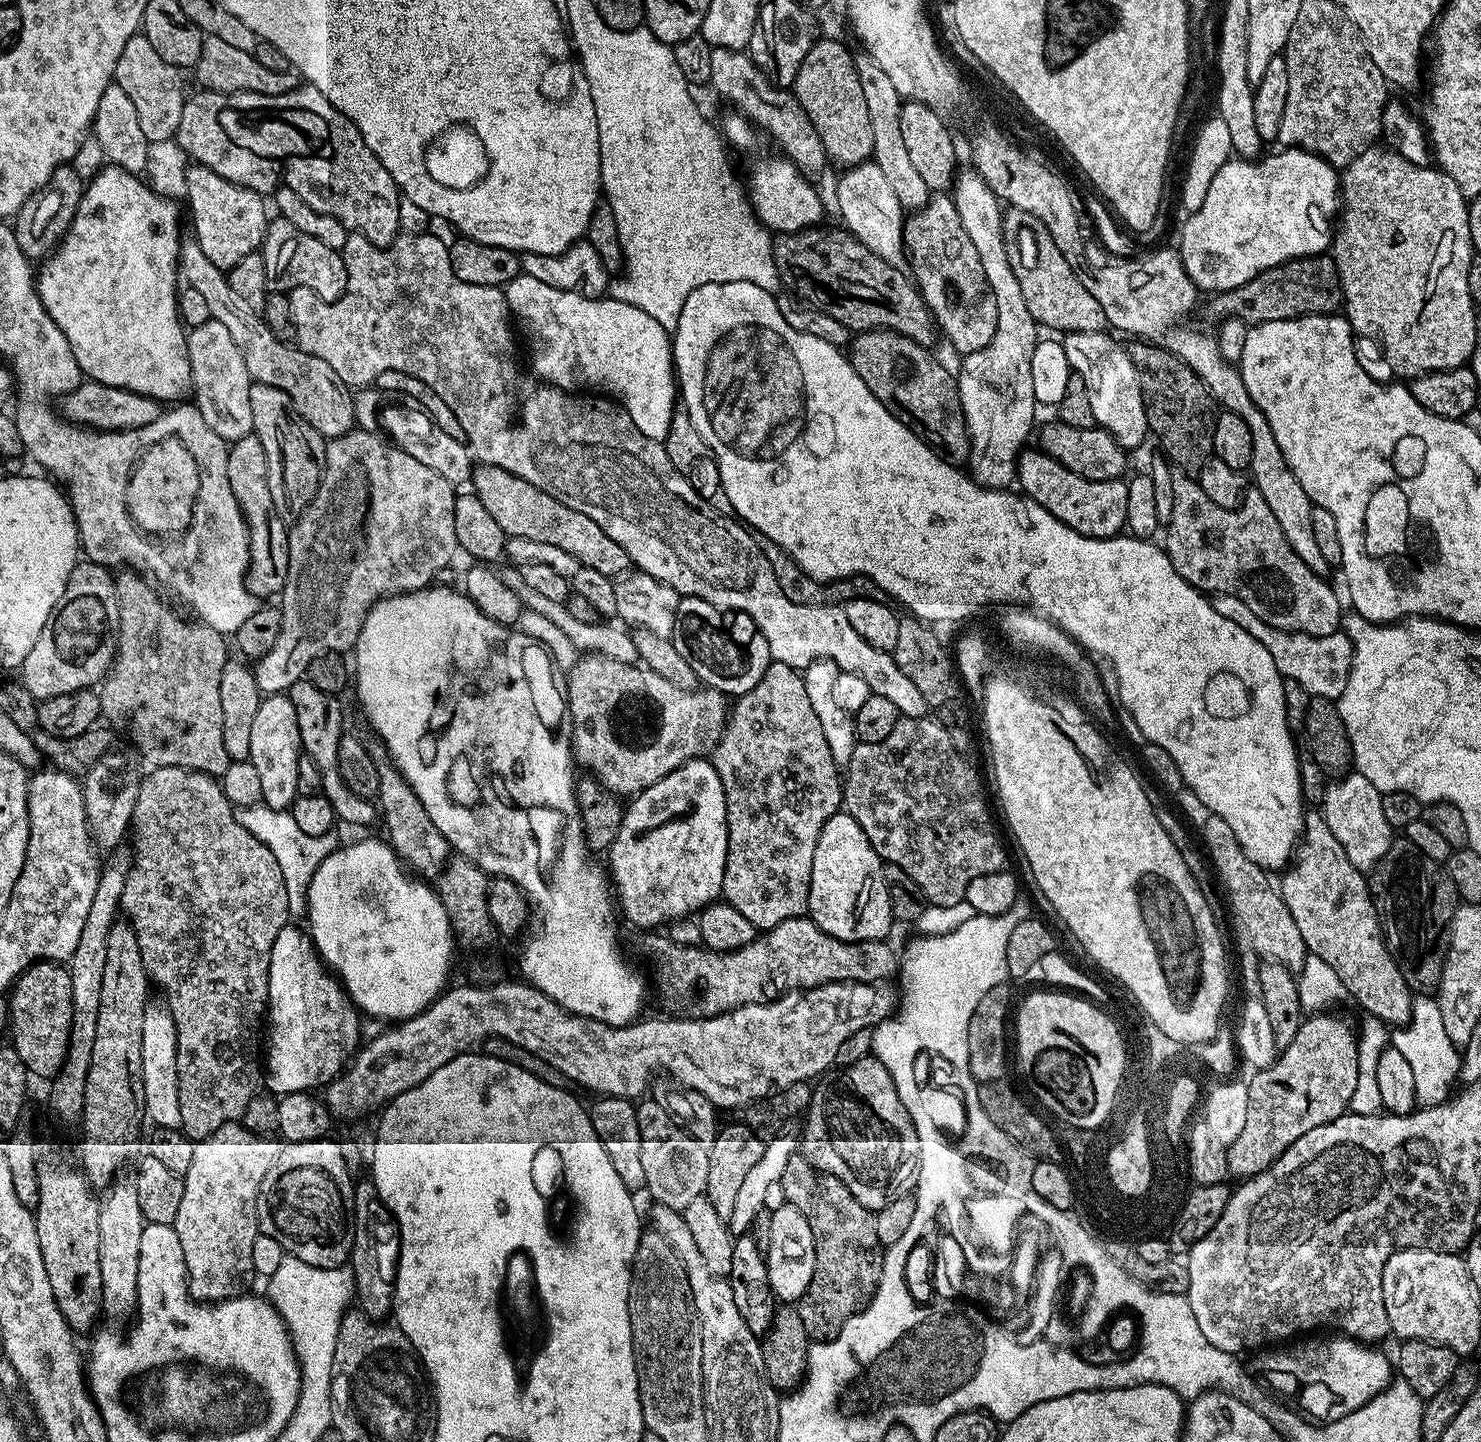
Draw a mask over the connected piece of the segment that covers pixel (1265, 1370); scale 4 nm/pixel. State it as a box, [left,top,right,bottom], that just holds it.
[1260,1334,1394,1422]

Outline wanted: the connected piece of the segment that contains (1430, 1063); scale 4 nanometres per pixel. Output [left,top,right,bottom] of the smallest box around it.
[1390,994,1461,1108]

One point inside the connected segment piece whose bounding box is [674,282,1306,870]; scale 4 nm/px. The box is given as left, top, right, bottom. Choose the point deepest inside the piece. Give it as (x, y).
(806, 454)

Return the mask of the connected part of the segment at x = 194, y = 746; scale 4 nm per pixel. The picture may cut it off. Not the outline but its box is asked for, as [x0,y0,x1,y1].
[98,570,230,778]

